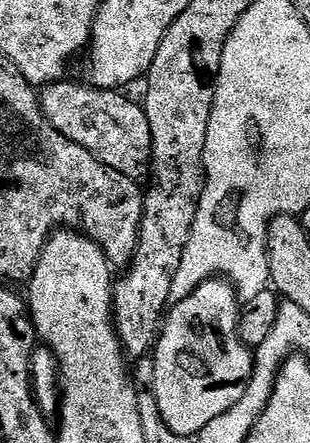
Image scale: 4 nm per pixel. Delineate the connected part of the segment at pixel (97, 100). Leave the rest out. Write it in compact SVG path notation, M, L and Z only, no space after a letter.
M71 79L55 81L41 90L42 114L64 135L72 139L97 161L142 183L152 173L152 127L141 104L129 101L125 92L116 89L96 89L89 83L77 85Z

